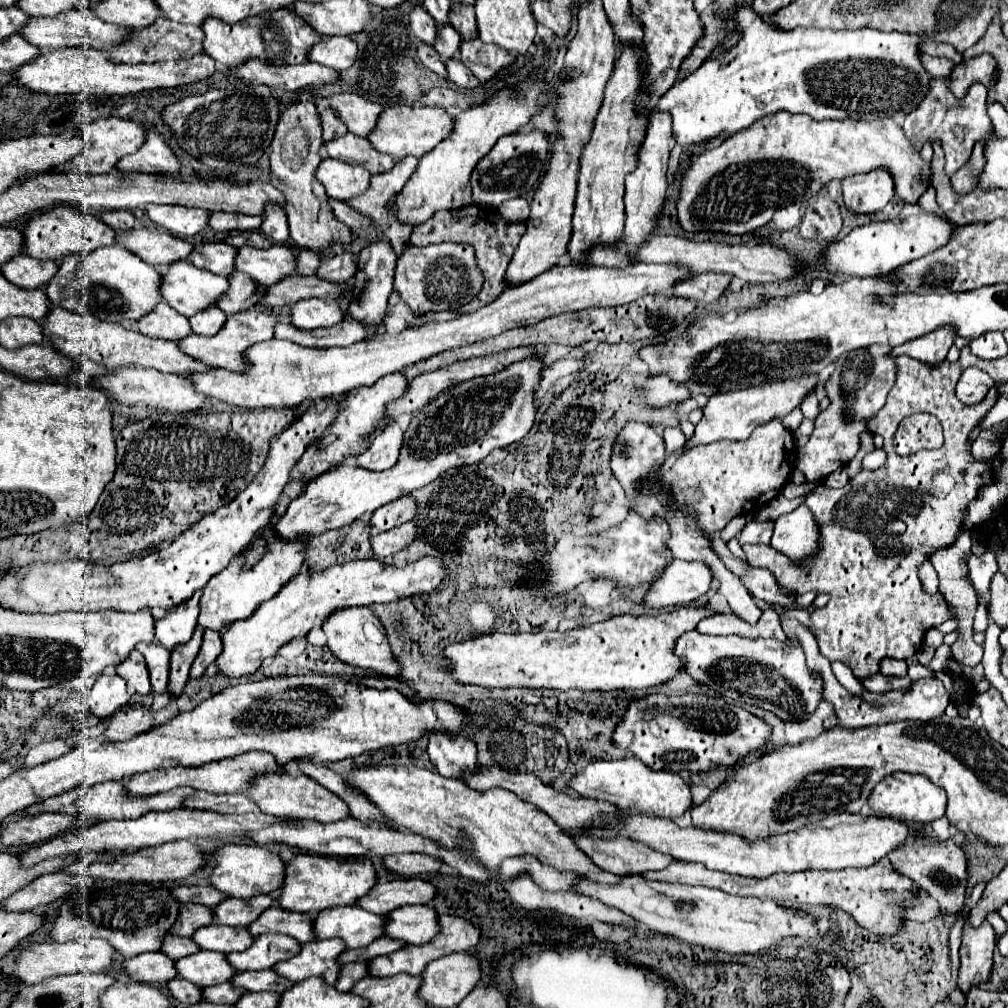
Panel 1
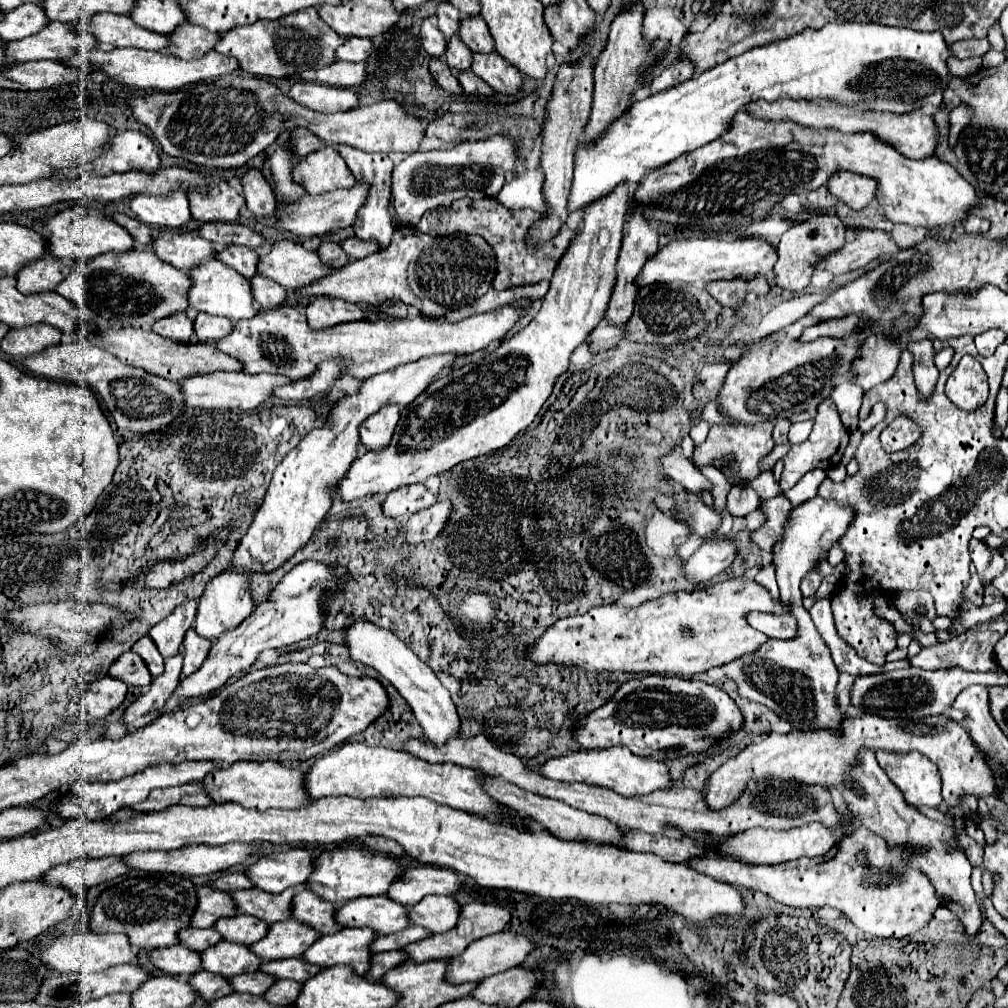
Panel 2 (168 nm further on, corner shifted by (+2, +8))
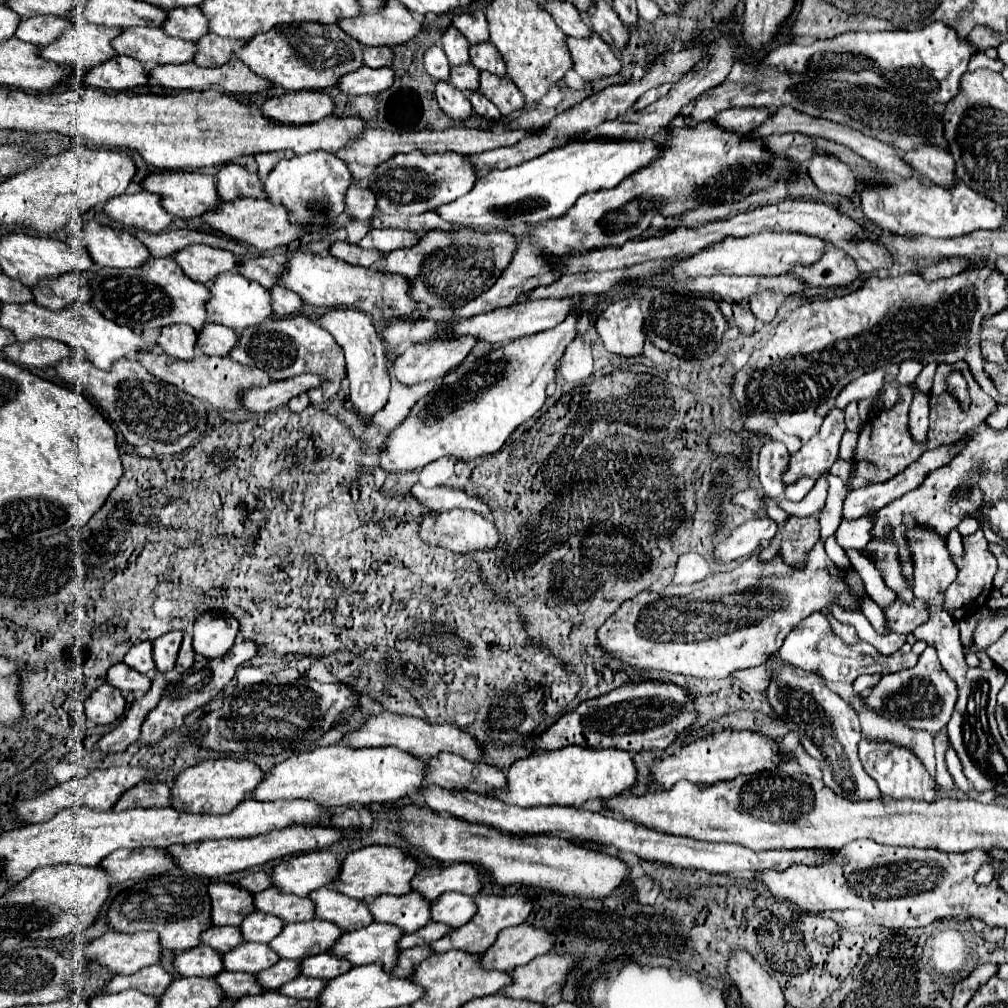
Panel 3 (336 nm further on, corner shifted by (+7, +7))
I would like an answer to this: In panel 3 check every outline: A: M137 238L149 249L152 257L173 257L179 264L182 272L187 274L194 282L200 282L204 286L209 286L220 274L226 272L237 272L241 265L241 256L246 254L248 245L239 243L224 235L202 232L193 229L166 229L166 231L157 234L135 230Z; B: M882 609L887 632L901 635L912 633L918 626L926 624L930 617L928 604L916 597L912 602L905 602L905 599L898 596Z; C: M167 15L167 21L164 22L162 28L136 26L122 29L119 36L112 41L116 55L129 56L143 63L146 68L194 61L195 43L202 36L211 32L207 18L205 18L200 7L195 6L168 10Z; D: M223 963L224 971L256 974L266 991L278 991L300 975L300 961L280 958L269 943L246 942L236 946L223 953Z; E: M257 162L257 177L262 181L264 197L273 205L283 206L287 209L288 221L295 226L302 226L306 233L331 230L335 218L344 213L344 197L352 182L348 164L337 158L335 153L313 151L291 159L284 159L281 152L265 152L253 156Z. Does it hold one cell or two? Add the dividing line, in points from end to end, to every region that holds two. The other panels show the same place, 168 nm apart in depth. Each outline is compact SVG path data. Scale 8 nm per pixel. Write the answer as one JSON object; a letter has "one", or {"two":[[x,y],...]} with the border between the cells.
{"A":{"two":[[172,256],[192,243],[202,243],[227,249],[240,257]]},"B":"one","C":{"two":[[162,28],[170,35],[187,39],[194,43]]},"D":{"two":[[282,959],[279,959],[268,968],[262,969],[258,975]]},"E":{"two":[[281,156],[271,169],[263,181]]}}

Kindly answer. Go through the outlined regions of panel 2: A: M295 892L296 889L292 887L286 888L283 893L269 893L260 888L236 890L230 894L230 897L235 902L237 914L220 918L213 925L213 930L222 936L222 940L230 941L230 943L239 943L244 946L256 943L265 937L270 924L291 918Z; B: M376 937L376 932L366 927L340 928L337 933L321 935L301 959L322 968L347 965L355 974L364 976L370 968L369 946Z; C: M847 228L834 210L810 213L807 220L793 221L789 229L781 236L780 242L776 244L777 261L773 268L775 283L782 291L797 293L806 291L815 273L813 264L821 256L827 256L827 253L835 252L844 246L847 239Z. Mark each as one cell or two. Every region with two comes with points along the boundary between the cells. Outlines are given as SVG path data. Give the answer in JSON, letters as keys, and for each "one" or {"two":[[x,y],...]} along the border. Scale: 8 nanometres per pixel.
{"A":{"two":[[237,914],[242,913],[256,916],[268,926]]},"B":"one","C":"one"}

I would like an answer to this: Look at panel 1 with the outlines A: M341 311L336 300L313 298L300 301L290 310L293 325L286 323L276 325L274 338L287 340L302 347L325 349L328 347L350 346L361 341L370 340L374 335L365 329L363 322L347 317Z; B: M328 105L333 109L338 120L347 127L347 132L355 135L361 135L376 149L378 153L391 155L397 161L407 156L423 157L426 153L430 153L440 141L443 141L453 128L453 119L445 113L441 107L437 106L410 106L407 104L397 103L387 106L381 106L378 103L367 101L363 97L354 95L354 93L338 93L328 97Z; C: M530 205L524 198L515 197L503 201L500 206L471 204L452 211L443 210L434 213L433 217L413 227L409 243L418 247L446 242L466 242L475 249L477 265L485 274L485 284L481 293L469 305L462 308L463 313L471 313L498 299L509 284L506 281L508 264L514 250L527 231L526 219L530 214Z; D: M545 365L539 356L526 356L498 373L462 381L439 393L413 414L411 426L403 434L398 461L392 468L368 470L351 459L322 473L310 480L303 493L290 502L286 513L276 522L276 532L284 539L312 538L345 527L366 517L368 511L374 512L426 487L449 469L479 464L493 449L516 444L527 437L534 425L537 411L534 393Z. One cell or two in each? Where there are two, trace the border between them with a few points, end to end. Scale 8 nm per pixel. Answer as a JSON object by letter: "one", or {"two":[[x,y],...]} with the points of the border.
{"A":{"two":[[345,319],[328,327],[310,330],[297,328],[292,325]]},"B":{"two":[[385,106],[378,113],[376,123],[366,137]]},"C":{"two":[[498,208],[497,213],[504,220],[524,223]]},"D":"one"}

